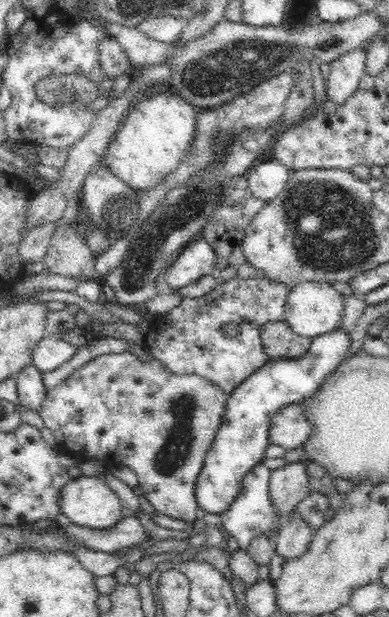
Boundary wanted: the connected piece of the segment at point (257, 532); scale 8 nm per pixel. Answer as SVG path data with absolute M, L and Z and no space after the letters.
M260 462L244 475L241 480L240 490L236 494L236 499L232 505L224 513L220 513L223 528L235 538L240 549L246 549L248 544L252 542L256 536L264 535L270 537L272 528L278 524L275 509L270 499L270 491L268 491L270 468Z

